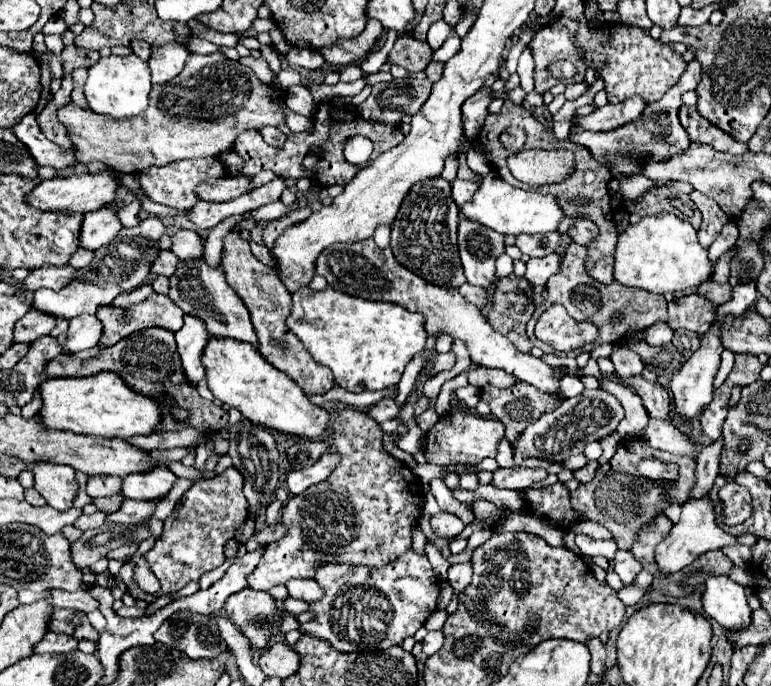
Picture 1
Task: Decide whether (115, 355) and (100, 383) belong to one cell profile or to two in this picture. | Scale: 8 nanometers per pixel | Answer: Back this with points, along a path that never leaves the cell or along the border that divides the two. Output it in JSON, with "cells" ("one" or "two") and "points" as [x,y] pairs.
{"cells":"two","points":[[48,379],[85,377],[102,371],[111,371],[119,374],[135,392],[144,395],[155,395],[156,393],[167,391],[172,402]]}

